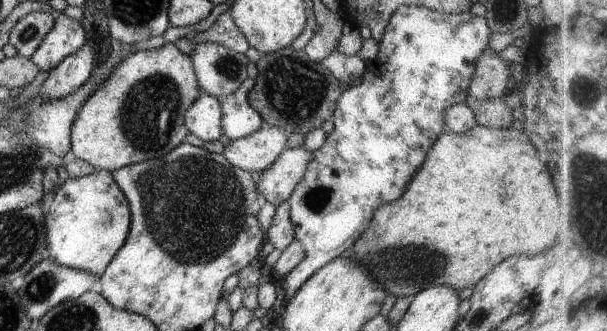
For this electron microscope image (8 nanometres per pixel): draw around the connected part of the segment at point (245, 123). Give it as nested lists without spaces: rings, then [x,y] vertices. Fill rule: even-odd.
[[[248,77],[236,92],[225,96],[221,102],[223,117],[221,120],[223,134],[236,140],[247,137],[265,126],[262,115],[249,101],[249,92],[256,84],[255,78]]]

